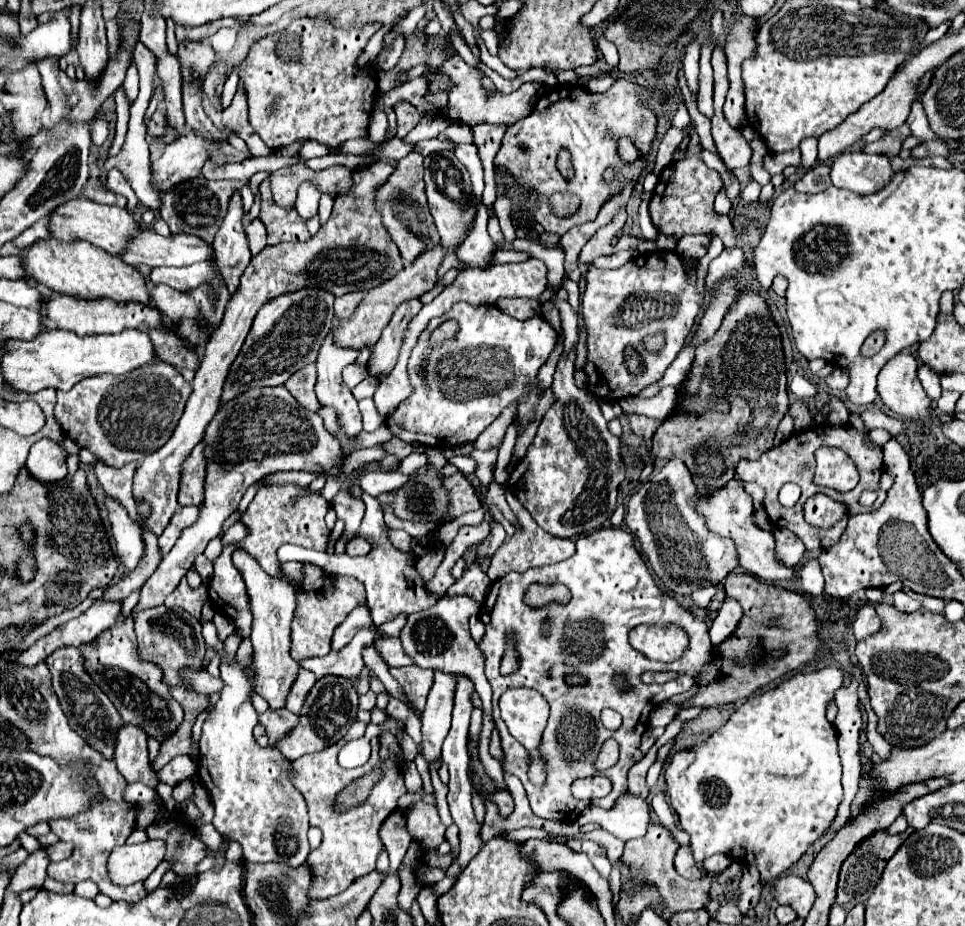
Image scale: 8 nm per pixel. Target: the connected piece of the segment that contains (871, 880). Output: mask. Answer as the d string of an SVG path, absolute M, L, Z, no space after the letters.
M907 828L907 832L903 832L903 834L889 834L887 830L879 830L879 832L873 832L871 836L867 836L861 842L861 846L855 846L851 856L847 856L847 860L841 866L835 904L845 904L845 902L851 902L855 898L867 896L877 886L877 882L879 882L879 878L883 874L883 868L889 862L889 858L897 852L897 848L907 840L909 834L911 834L911 828Z

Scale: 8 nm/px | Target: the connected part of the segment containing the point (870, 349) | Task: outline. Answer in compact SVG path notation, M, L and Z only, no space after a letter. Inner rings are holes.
M875 332L875 334L871 334L871 336L866 339L861 347L861 355L863 358L869 358L869 356L877 354L877 352L881 350L883 342L885 342L885 336L883 336L881 332ZM865 352L867 352L867 354L865 354Z

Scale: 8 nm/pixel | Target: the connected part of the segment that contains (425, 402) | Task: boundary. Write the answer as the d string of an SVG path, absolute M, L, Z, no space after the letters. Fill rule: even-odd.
M455 304L445 316L433 318L427 328L421 332L417 346L409 356L413 394L387 420L393 436L401 438L403 442L419 442L431 448L437 446L441 450L455 448L459 444L475 442L477 436L489 428L489 424L493 424L507 406L515 404L517 440L513 454L521 460L535 438L541 418L555 404L551 386L541 390L537 380L539 370L559 344L559 334L555 328L539 314L527 320L517 320L495 306L473 308L469 304ZM443 320L457 320L461 330L457 340L445 344L441 352L431 354L427 364L429 380L423 388L423 380L419 380L415 372L417 364L423 362L423 336L429 334L427 328L437 328L437 324Z

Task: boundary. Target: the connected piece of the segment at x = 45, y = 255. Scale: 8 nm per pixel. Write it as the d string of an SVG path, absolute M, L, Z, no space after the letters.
M53 236L47 240L37 240L23 250L23 268L29 278L59 294L85 298L109 296L113 300L143 300L143 304L149 304L149 290L137 268L85 240L63 242Z

